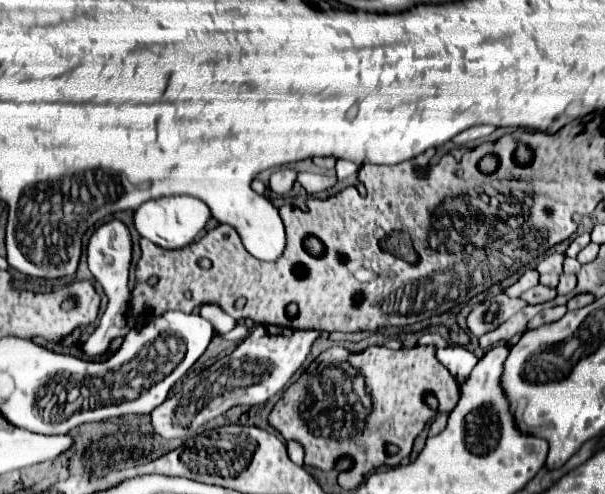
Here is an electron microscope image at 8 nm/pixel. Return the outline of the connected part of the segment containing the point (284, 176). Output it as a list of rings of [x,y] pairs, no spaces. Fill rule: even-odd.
[[[289,168],[277,170],[277,172],[271,176],[271,180],[269,180],[271,192],[275,192],[275,194],[279,194],[279,196],[285,196],[285,194],[291,190],[291,186],[293,186],[295,176],[297,176],[295,170],[289,170]]]

